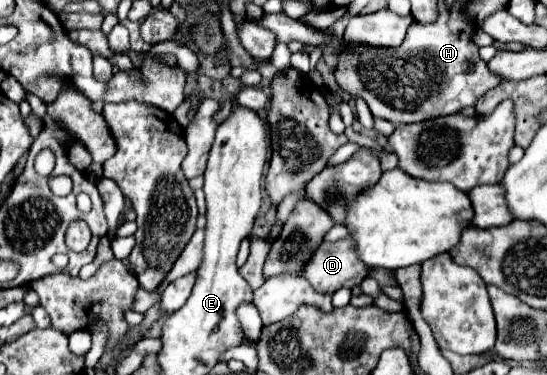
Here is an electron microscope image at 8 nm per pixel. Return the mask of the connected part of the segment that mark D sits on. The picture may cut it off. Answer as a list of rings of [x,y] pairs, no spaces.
[[[343,239],[337,243],[323,241],[301,271],[317,293],[335,293],[341,287],[355,287],[367,277],[367,267],[357,261],[353,241]]]

